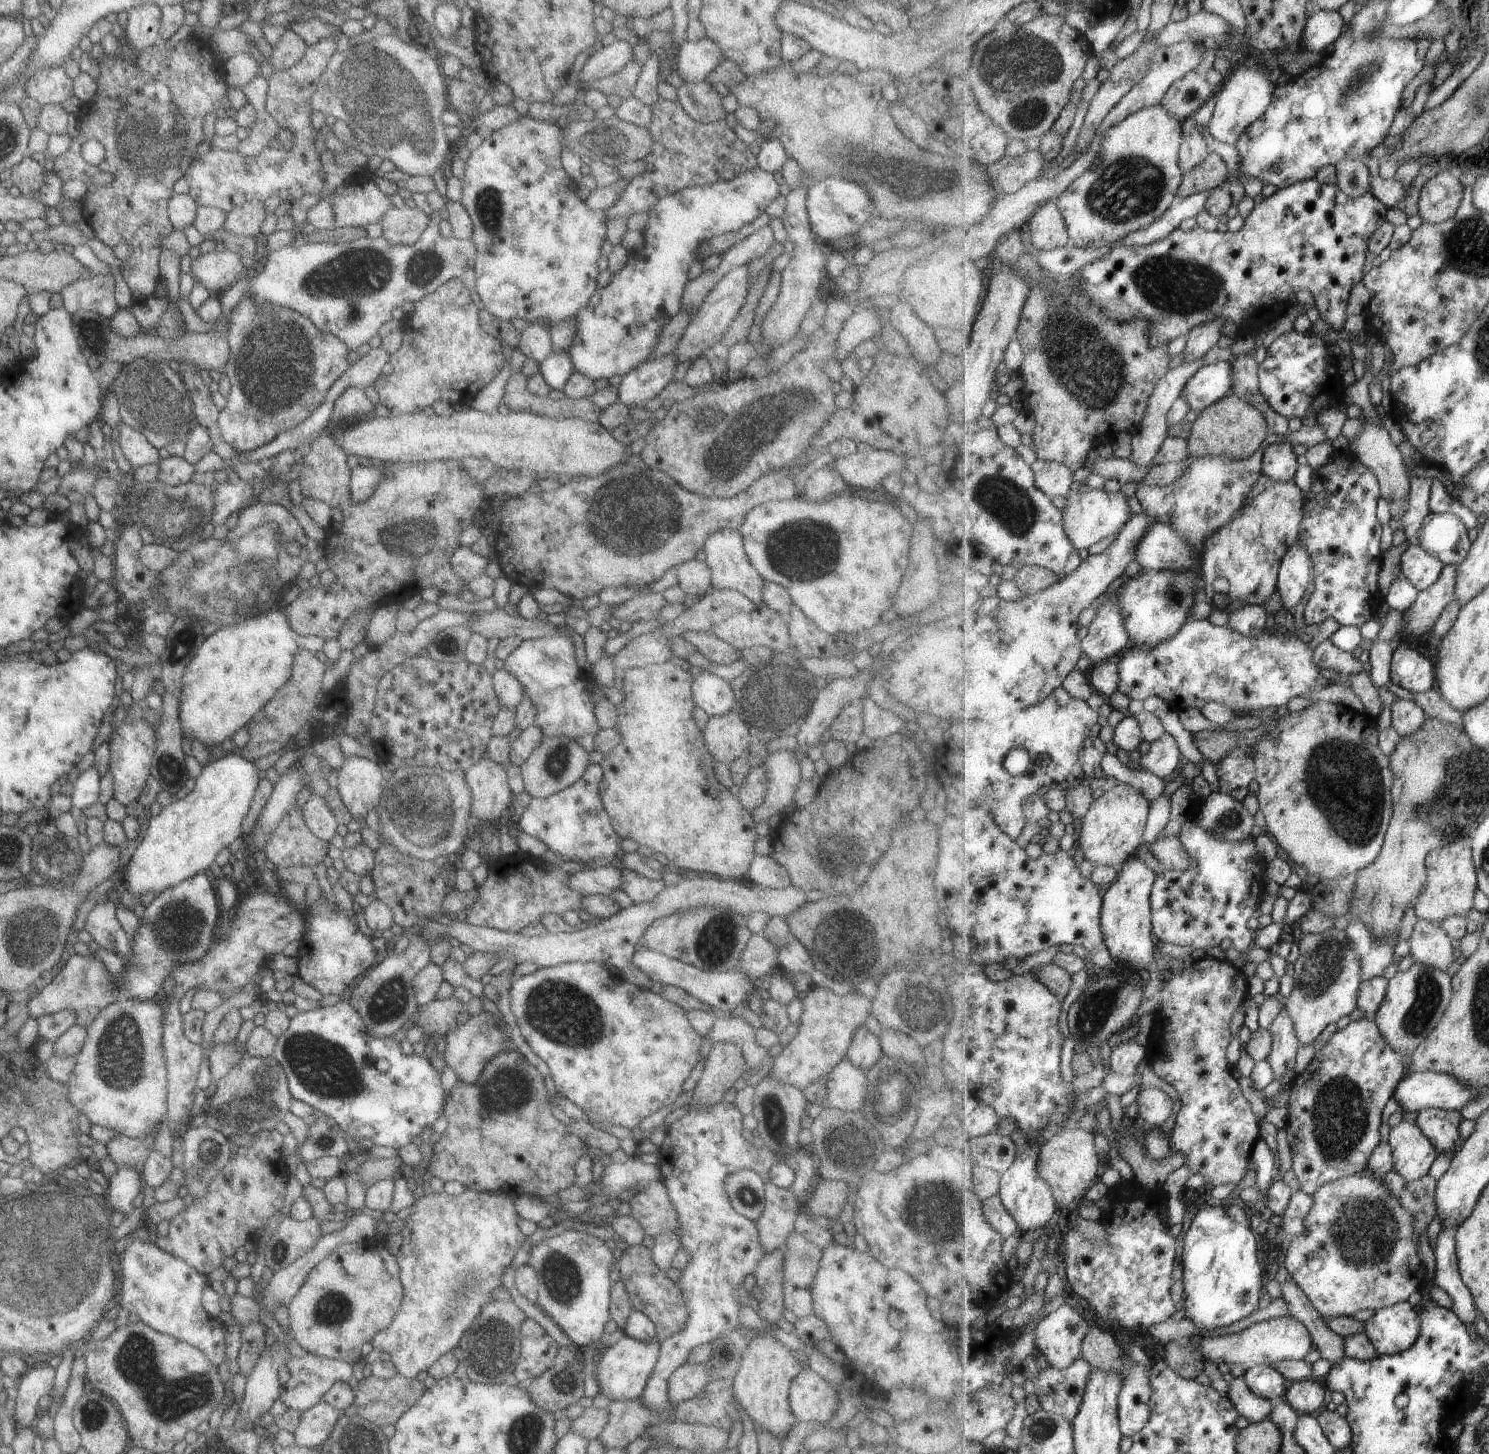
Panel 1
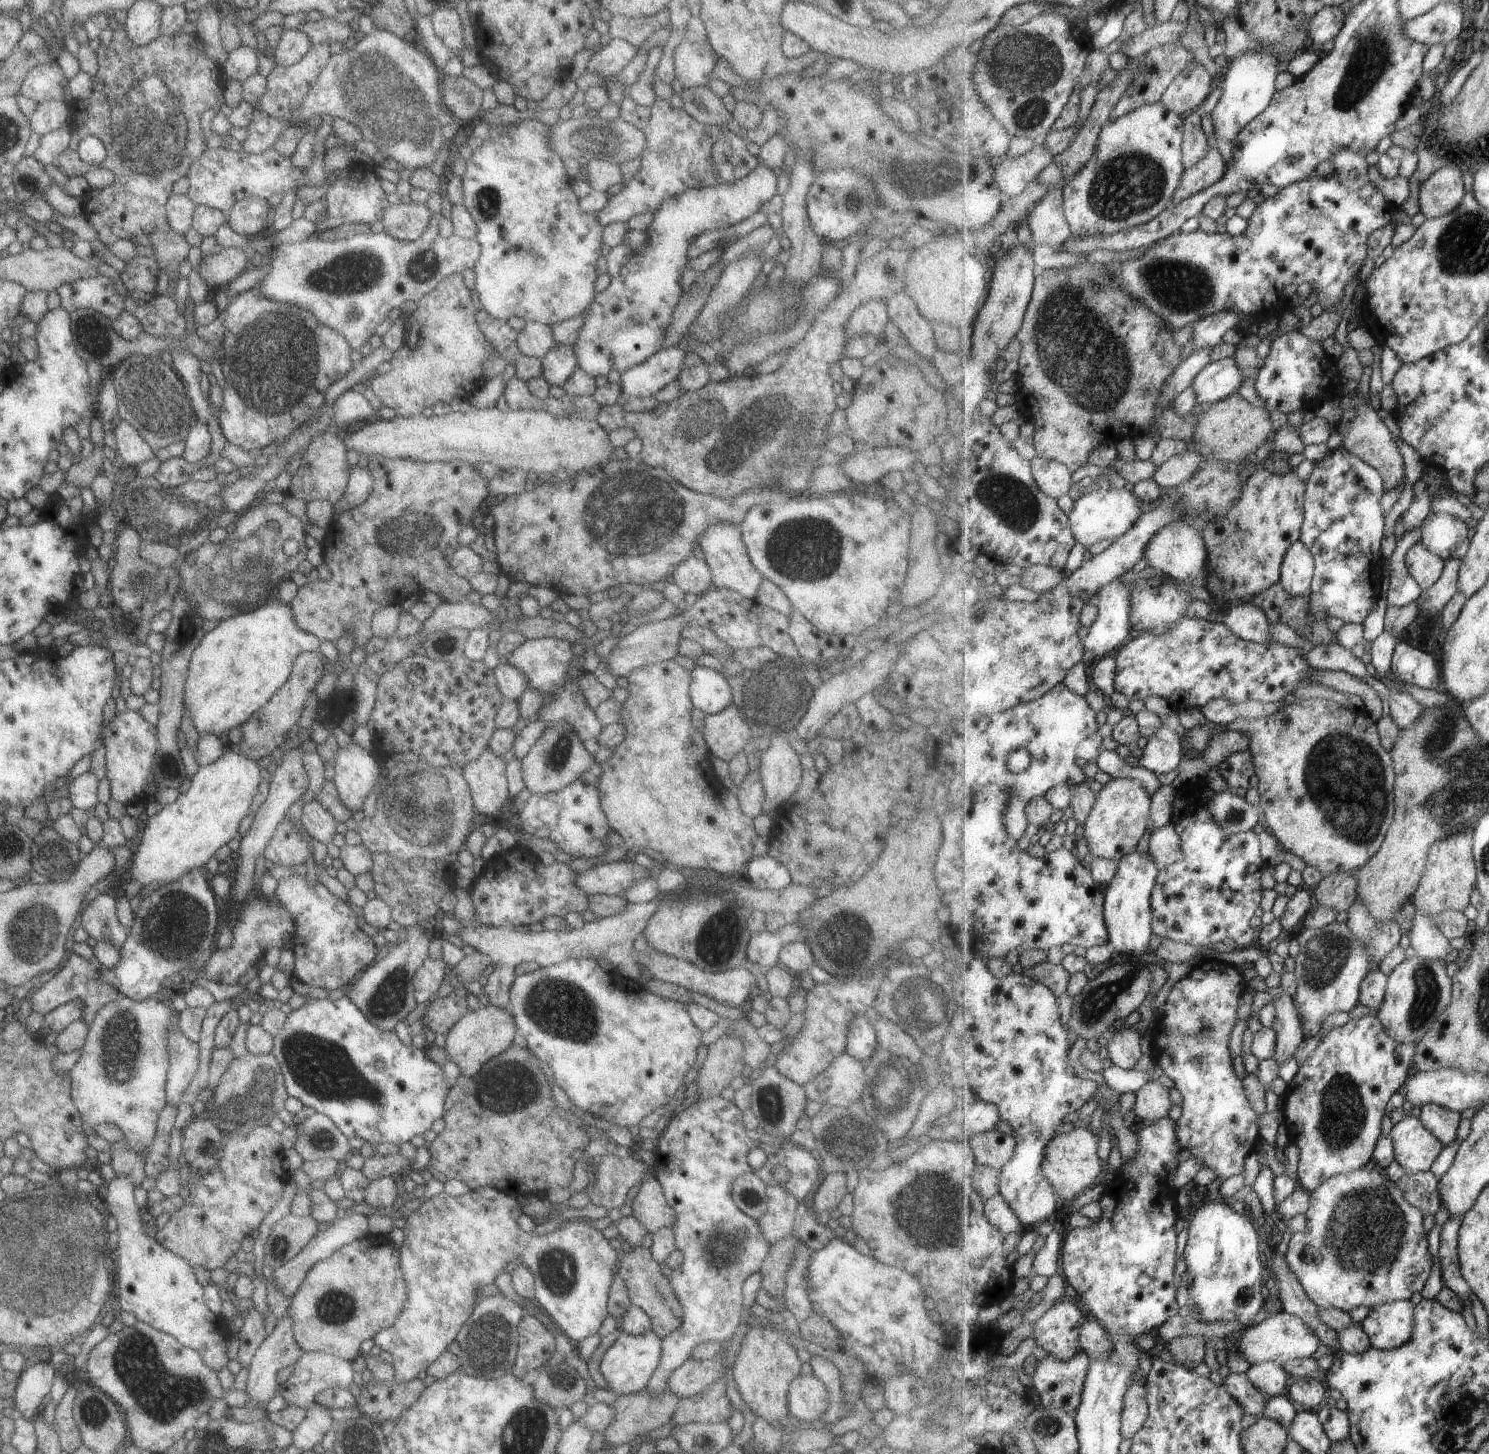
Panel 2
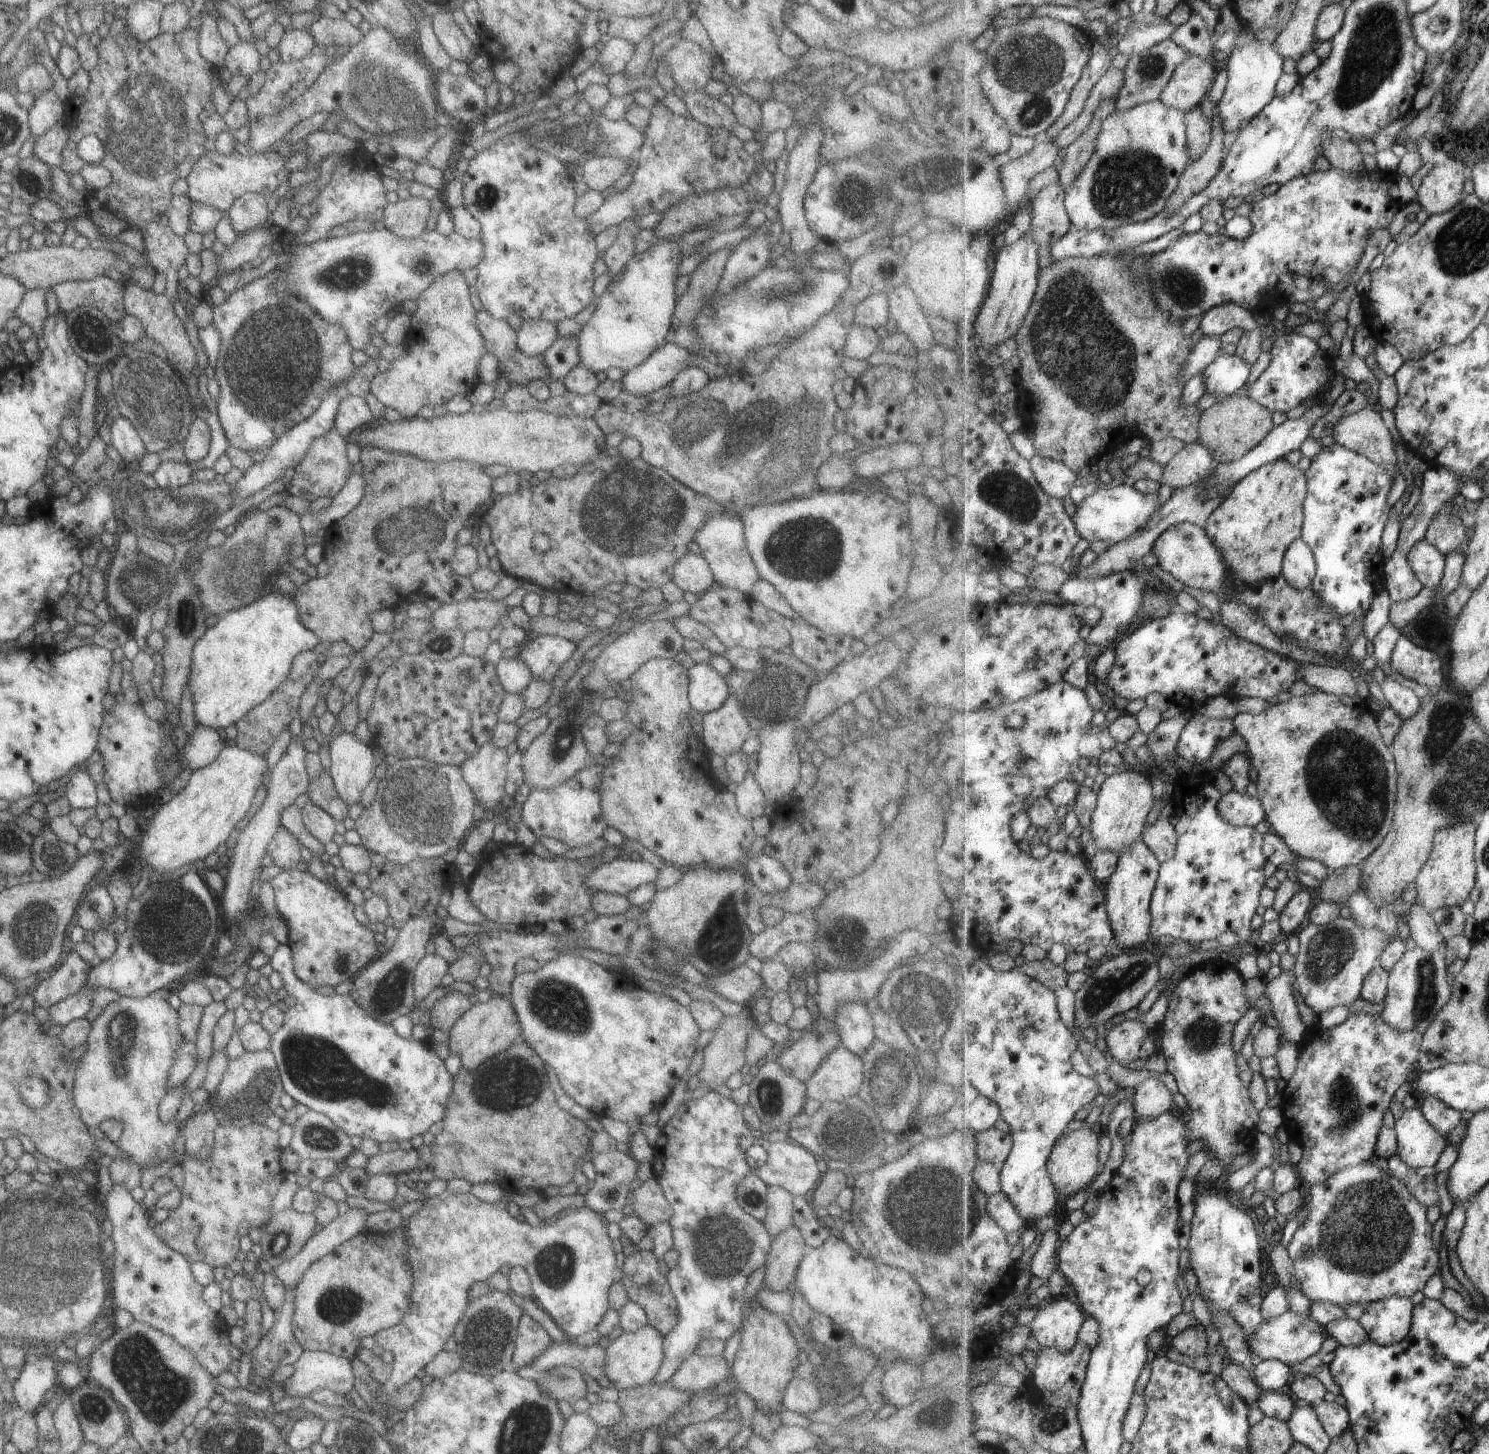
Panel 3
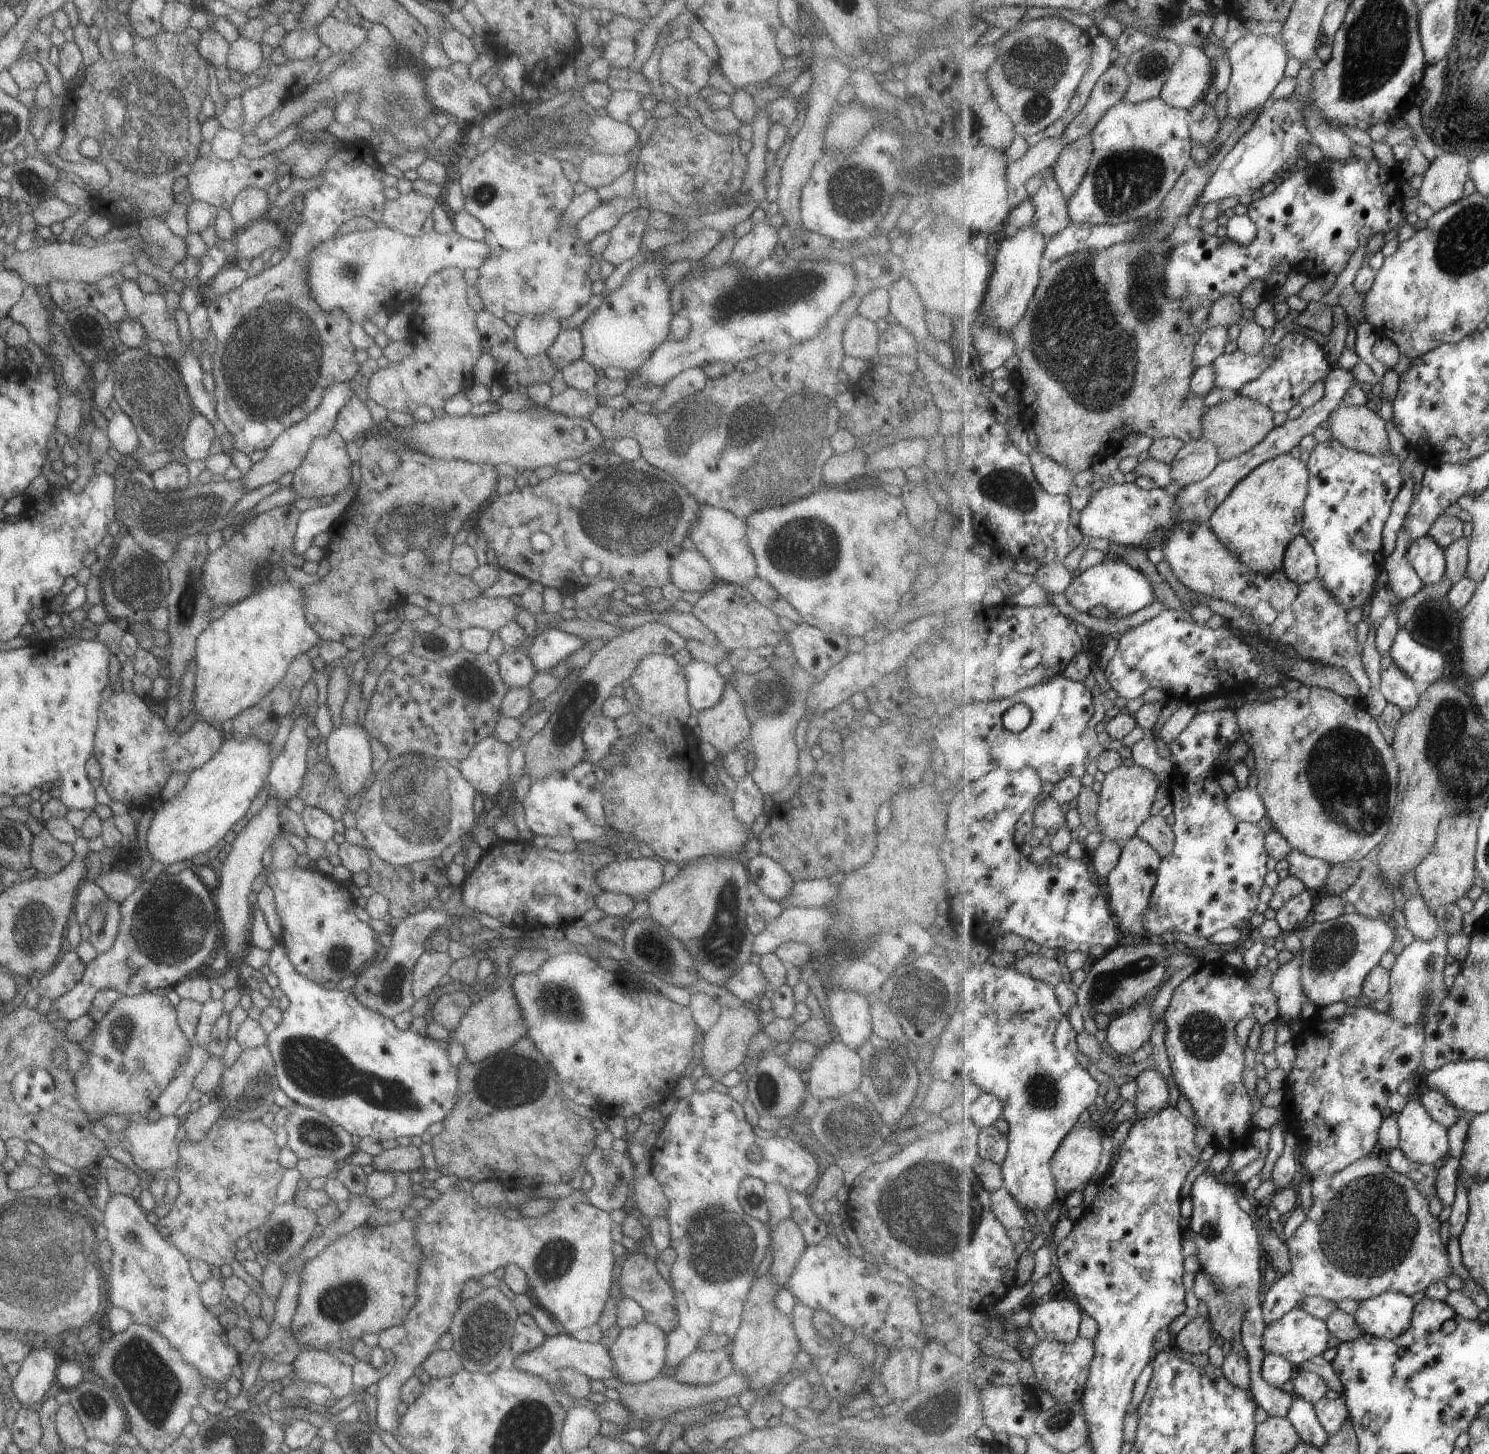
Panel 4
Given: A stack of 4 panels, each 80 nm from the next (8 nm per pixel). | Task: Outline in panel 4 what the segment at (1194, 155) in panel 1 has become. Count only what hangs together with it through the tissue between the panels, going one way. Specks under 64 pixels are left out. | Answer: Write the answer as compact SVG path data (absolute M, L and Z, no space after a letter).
M1204 100L1197 101L1190 112L1192 115L1190 131L1194 144L1205 145L1209 148L1222 129L1213 106L1205 104Z

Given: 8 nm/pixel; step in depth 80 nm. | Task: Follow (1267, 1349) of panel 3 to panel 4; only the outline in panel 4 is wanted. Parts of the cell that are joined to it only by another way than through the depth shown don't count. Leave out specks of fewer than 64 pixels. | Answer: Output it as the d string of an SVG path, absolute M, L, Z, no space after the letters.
M1297 1306L1276 1323L1268 1325L1263 1335L1263 1348L1267 1355L1283 1356L1299 1368L1306 1360L1322 1355L1329 1349L1331 1336L1332 1332L1324 1320L1311 1316L1302 1306Z

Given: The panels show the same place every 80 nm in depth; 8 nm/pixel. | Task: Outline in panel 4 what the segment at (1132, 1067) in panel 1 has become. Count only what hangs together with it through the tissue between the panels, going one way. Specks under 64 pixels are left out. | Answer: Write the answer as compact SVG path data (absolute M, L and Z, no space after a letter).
M1139 1002L1129 1011L1112 1019L1106 1028L1105 1046L1113 1050L1117 1056L1133 1056L1153 1034L1152 1003Z

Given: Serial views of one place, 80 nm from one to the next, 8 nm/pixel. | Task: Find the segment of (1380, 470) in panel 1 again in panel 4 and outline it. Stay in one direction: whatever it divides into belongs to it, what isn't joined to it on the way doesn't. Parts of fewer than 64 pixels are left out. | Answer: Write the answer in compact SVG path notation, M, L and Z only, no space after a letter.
M1366 405L1339 407L1328 418L1328 423L1333 438L1347 448L1374 457L1384 457L1391 450L1385 420Z

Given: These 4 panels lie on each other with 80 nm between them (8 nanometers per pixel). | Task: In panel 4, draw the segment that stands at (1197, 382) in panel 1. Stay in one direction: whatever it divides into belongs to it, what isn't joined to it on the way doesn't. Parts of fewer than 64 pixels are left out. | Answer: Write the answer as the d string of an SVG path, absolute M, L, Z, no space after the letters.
M1274 349L1276 352L1271 356L1271 360L1267 360L1262 354L1248 355L1239 350L1229 354L1224 353L1213 364L1217 373L1215 388L1238 394L1245 384L1255 380L1279 359L1282 349Z

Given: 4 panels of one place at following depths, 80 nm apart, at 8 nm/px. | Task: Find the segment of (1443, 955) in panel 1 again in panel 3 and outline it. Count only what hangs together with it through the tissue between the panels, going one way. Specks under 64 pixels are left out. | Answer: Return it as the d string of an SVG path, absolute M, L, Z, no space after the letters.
M1416 902L1409 906L1409 910L1410 912L1404 920L1407 922L1410 936L1417 946L1430 953L1438 951L1441 946L1444 948L1446 939L1440 933L1432 914Z

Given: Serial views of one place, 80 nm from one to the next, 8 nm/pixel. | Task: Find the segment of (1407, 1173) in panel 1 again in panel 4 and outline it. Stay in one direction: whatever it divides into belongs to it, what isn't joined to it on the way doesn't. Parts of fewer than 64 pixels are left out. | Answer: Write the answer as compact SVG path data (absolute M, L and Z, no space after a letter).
M1414 1099L1406 1103L1399 1113L1400 1149L1413 1161L1419 1164L1432 1165L1449 1154L1449 1132L1440 1122L1437 1122L1428 1109L1419 1100Z

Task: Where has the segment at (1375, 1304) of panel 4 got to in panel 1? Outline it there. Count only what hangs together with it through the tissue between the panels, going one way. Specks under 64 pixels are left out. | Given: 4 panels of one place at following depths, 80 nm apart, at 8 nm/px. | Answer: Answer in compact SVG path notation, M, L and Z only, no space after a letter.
M1405 1301L1376 1311L1366 1321L1366 1335L1379 1356L1397 1355L1417 1342L1421 1327L1418 1308Z

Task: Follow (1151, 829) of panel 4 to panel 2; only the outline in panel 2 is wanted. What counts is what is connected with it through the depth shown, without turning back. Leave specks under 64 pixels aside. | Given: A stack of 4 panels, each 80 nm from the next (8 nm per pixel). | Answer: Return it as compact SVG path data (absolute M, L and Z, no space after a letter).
M1166 824L1150 835L1149 855L1161 867L1171 866L1183 859L1182 842L1175 824Z

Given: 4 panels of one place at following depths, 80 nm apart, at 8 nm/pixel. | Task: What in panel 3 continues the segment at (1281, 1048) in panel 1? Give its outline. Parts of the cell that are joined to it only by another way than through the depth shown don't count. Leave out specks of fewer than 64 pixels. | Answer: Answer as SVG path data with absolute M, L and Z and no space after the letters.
M1291 972L1281 973L1276 980L1268 981L1263 995L1272 1002L1272 1012L1279 1022L1282 1030L1282 1046L1288 1044L1304 1044L1308 1037L1309 1028L1303 1024L1299 1014L1299 1004L1293 992L1293 982L1296 974Z

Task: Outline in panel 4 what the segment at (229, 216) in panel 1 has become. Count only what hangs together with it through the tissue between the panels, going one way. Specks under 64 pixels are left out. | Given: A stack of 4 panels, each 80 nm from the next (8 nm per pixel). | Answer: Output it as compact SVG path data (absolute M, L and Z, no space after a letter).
M253 187L244 188L237 193L228 211L235 232L243 230L253 221L264 217L269 204L264 190Z

